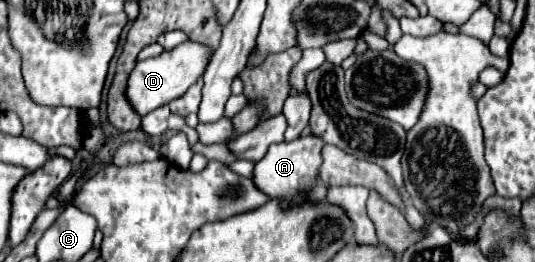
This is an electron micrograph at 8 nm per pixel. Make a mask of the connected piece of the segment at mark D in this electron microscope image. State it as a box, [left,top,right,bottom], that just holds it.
[126,40,212,116]

